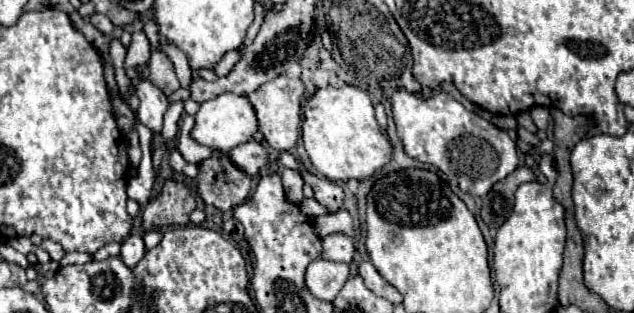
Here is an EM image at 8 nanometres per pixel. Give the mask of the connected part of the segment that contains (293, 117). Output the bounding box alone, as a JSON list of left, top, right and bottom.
[249,76,305,150]

